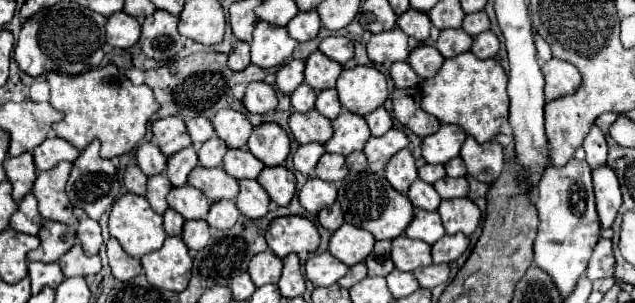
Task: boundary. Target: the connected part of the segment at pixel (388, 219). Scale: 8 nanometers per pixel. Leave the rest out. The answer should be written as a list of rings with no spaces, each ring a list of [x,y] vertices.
[[[361,171],[361,173],[349,173],[341,185],[339,185],[339,197],[337,197],[345,221],[351,225],[357,225],[361,229],[367,229],[373,233],[375,239],[385,239],[385,237],[399,237],[405,233],[407,225],[413,219],[413,205],[411,201],[397,193],[389,181],[385,179],[383,173],[373,173],[373,171]]]

